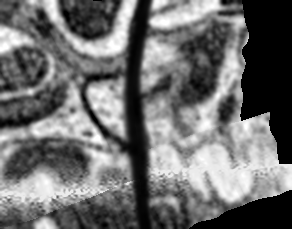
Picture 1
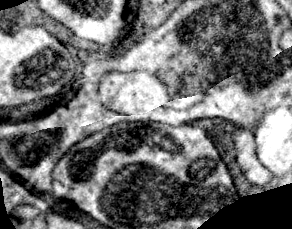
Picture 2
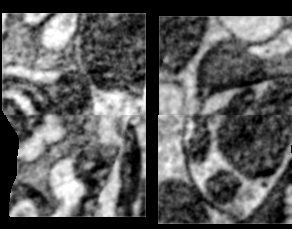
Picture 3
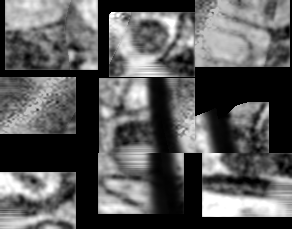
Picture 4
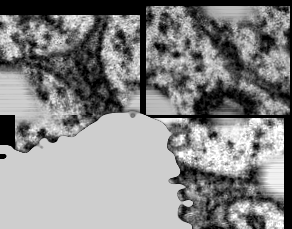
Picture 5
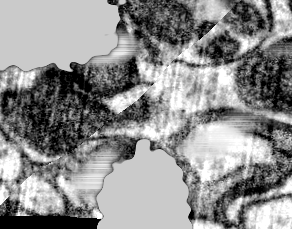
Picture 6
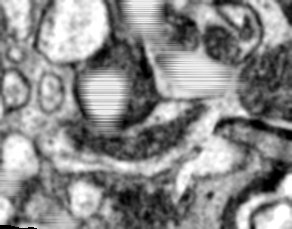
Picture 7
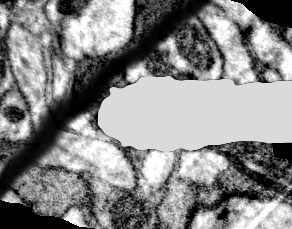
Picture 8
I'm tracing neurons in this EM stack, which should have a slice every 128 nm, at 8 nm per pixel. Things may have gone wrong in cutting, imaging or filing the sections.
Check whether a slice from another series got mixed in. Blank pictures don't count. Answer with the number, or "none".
5

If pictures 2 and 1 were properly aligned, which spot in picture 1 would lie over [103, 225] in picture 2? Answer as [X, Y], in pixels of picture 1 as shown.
[77, 223]

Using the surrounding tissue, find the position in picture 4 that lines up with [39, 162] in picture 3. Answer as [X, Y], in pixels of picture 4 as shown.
[90, 39]

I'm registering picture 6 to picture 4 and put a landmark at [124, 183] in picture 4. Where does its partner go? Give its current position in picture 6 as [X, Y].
[1, 157]

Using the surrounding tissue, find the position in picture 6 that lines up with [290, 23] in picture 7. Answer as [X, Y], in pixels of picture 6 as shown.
[289, 17]

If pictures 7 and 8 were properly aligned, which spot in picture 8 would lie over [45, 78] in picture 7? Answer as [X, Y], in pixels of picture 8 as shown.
[55, 60]

